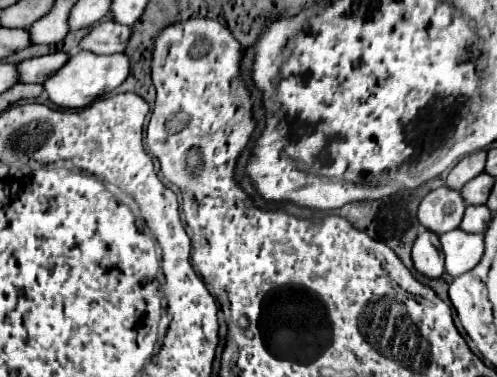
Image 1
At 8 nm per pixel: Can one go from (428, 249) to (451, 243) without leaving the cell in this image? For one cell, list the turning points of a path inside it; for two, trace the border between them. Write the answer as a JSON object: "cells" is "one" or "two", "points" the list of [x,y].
{"cells":"two","points":[[439,236],[439,246],[441,246],[442,253],[444,254],[445,272]]}

